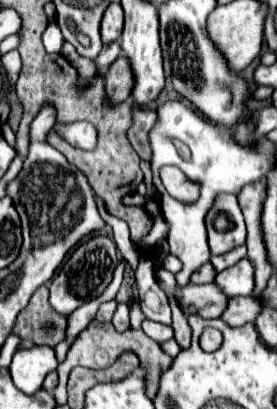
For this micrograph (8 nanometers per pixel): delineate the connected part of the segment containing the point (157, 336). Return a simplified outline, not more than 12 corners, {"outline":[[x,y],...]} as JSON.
{"outline":[[143,321],[145,335],[157,343],[173,339],[169,325]]}

